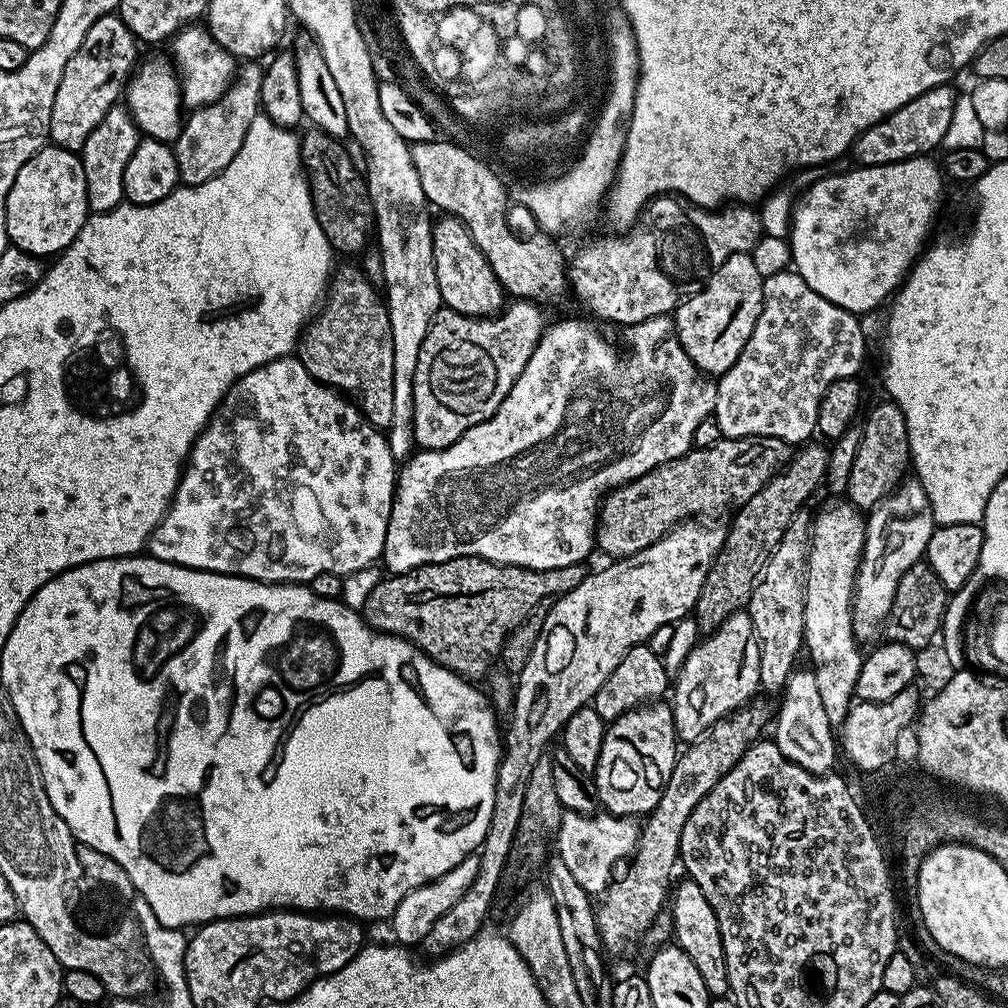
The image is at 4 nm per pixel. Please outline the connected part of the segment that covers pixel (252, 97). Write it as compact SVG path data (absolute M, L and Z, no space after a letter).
M245 63L237 71L232 85L224 91L222 98L187 113L180 129L180 137L174 141L181 185L206 182L226 170L230 162L234 162L234 154L242 150L242 142L246 138L246 130L250 130L250 122L254 122L261 111L260 91L263 77L264 70L259 63Z

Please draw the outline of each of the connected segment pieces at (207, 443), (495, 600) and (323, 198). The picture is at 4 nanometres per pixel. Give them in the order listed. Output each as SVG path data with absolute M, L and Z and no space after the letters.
M289 354L272 360L268 364L258 366L254 370L250 370L245 376L240 377L235 384L232 385L226 396L226 405L228 408L221 407L218 414L213 415L208 425L200 433L200 437L196 439L190 453L190 463L183 469L180 477L180 484L176 487L176 492L168 505L168 512L162 518L162 522L152 532L152 536L148 539L146 548L154 558L158 558L162 562L170 562L171 564L181 564L184 568L198 568L202 572L224 572L227 576L246 576L250 580L262 580L270 584L300 584L301 582L311 582L314 578L318 578L318 574L334 574L341 578L354 574L363 568L371 568L383 557L384 542L386 540L386 530L388 529L388 519L392 513L392 501L396 491L396 482L398 479L398 460L393 456L390 446L388 445L387 435L381 429L375 428L370 421L364 419L364 413L356 407L355 404L349 402L336 389L328 387L327 384L320 384L313 376L308 373L306 366L302 366L302 362L295 355Z
M459 556L450 562L427 564L412 572L392 574L371 590L362 615L377 633L405 637L415 642L420 651L431 656L435 663L444 665L457 676L473 678L483 670L487 660L494 659L503 650L508 632L514 631L544 599L547 601L553 595L556 580L552 576L555 575L536 566L524 567L520 564L495 564L477 556Z
M309 127L308 133L300 136L300 160L304 164L304 174L308 178L308 188L312 192L312 205L314 214L318 218L318 226L326 234L328 243L332 245L337 253L345 252L346 255L352 256L355 252L363 253L370 244L370 233L374 228L374 217L372 214L372 203L366 192L366 184L356 173L356 168L352 165L352 156L343 148L341 141L324 133L322 129Z

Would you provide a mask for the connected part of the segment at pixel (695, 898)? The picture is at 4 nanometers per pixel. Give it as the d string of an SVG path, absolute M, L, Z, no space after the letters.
M684 878L684 881L680 885L678 884L675 885L674 895L670 900L672 936L675 947L682 949L686 958L690 958L690 962L694 962L698 974L702 974L702 982L706 982L709 997L728 996L730 992L728 971L722 950L722 934L718 930L718 918L710 906L710 902L706 902L700 887L691 878Z

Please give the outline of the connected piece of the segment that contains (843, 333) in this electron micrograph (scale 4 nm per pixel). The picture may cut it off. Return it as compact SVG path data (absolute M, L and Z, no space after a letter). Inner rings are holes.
M794 270L765 276L762 314L758 314L758 322L754 322L754 330L750 334L746 346L742 346L742 354L738 354L738 362L734 362L734 366L730 366L730 370L726 370L723 376L719 377L717 383L717 404L714 418L720 427L721 437L729 440L740 440L743 436L769 436L784 440L793 446L800 446L811 441L820 422L820 403L824 401L824 396L830 390L830 386L839 380L851 381L855 377L852 375L864 364L864 328L856 320L859 320L857 313L847 312L842 306L822 298L822 294L810 290L808 283Z

